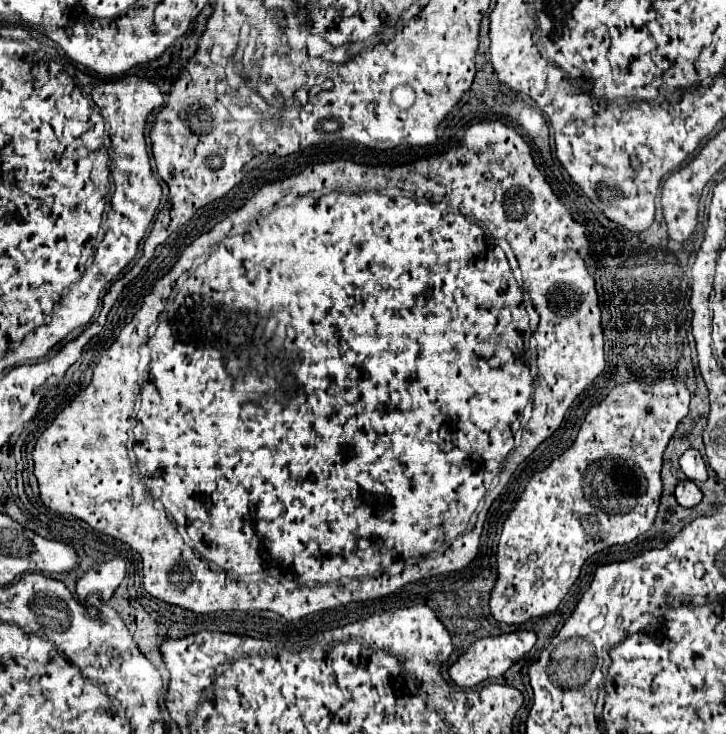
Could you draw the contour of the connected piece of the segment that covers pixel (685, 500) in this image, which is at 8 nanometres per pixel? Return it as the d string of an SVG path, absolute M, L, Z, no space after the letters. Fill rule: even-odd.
M690 480L680 482L676 486L676 490L674 490L674 496L676 496L676 500L678 500L678 504L682 508L694 508L694 506L698 506L702 502L700 488L694 482L690 482Z

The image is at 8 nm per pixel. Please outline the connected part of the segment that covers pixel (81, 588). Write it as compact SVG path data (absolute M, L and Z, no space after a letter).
M114 558L110 562L98 564L96 568L86 572L78 580L78 584L76 584L78 598L82 602L86 602L88 596L98 594L102 598L102 602L108 602L124 578L124 568L126 568L126 564L122 558Z

